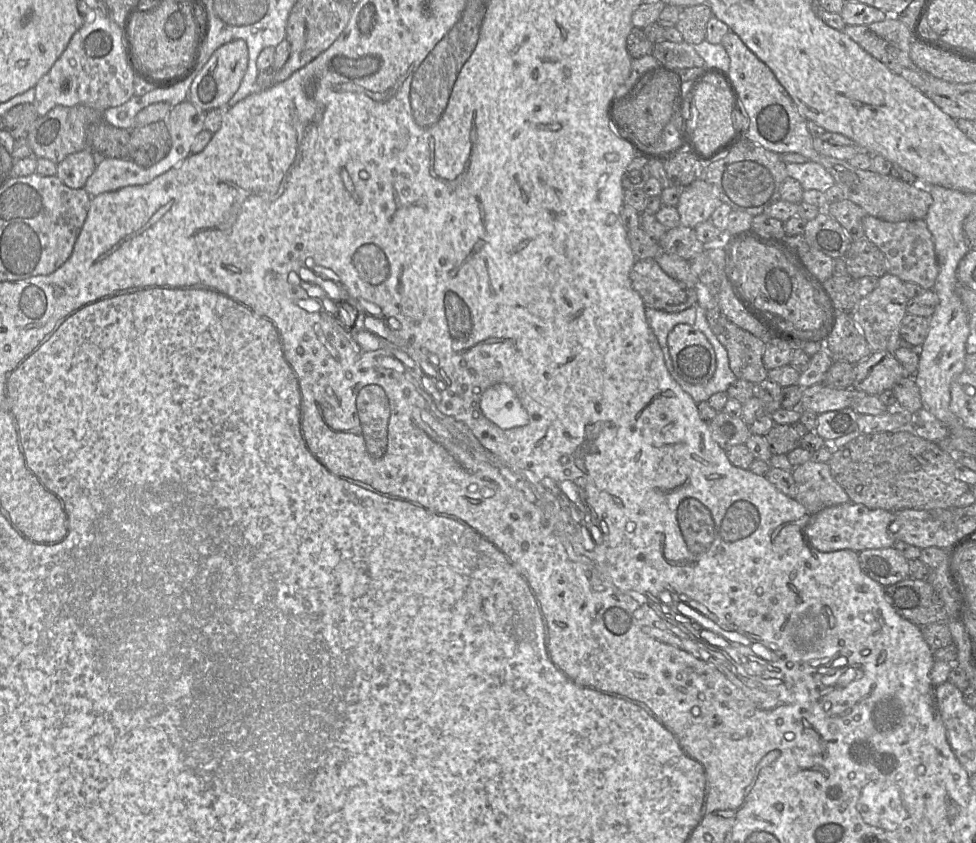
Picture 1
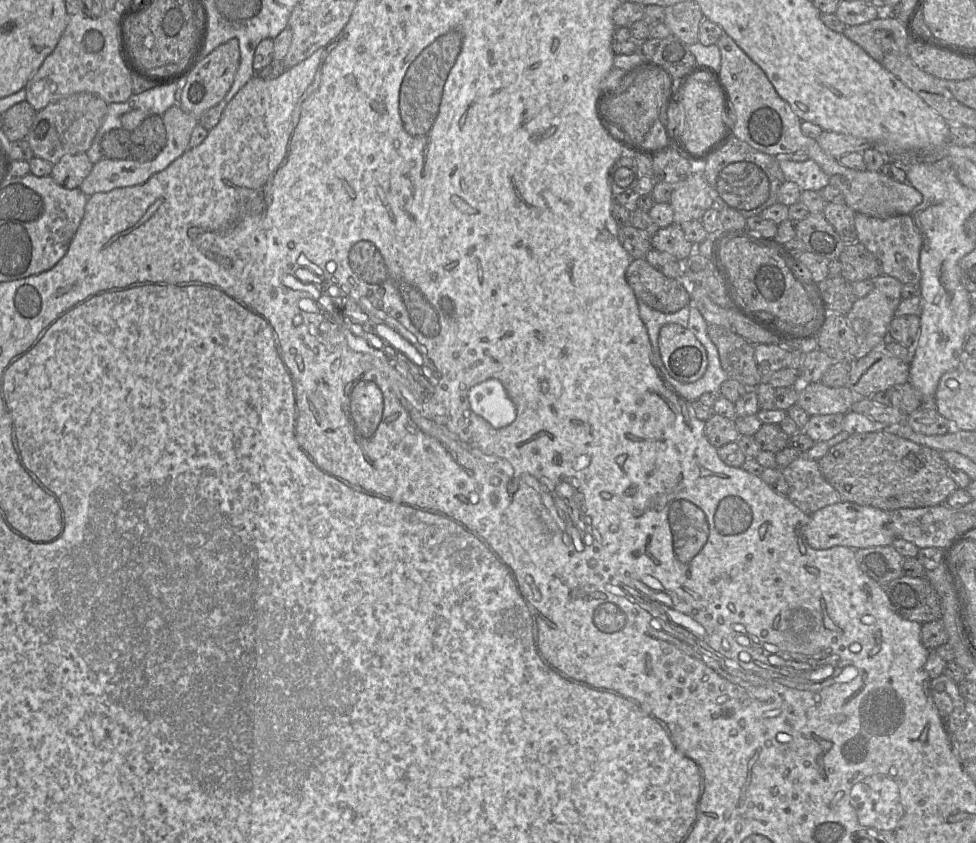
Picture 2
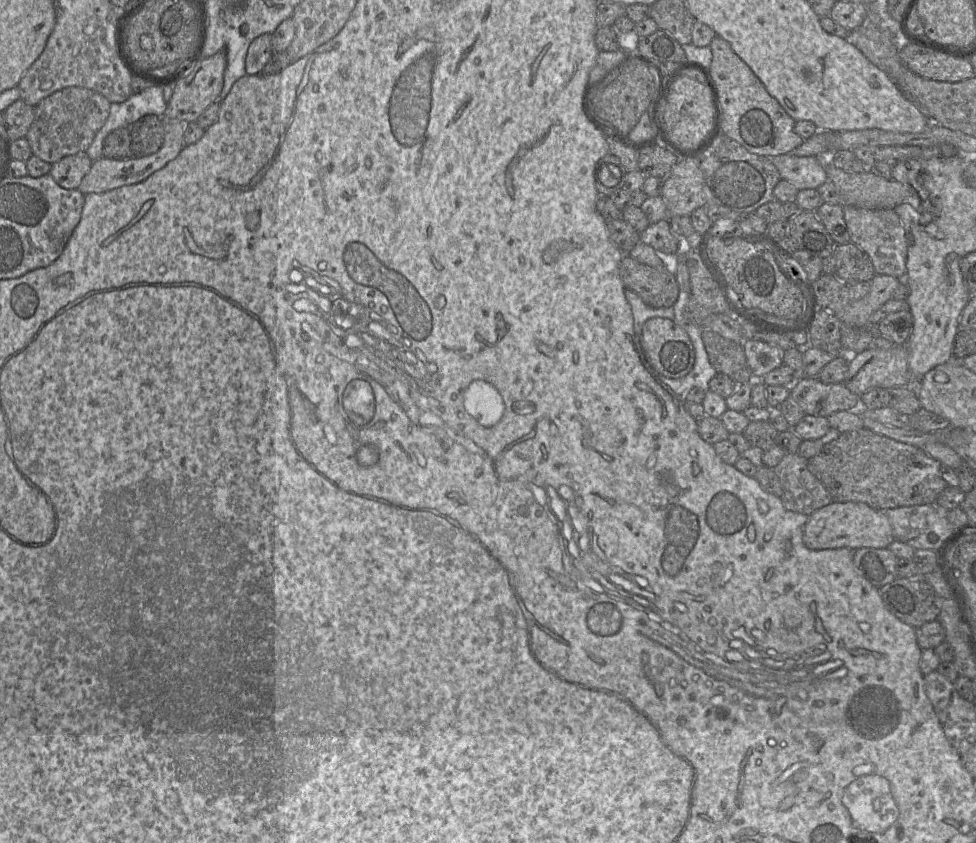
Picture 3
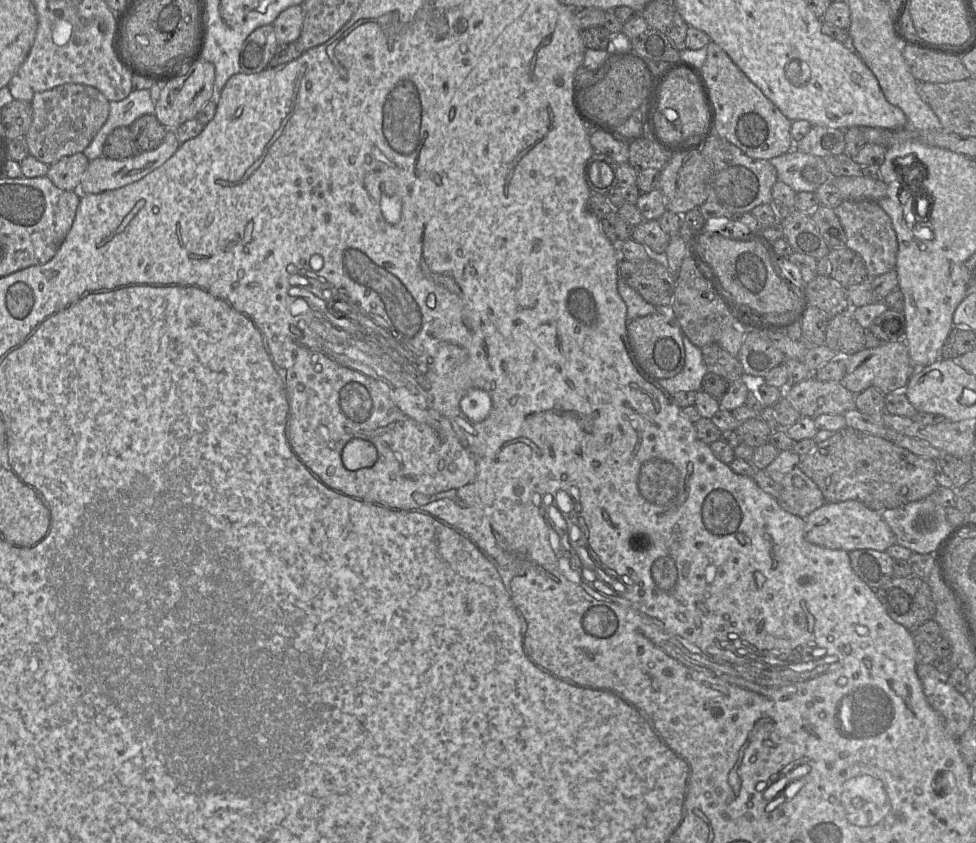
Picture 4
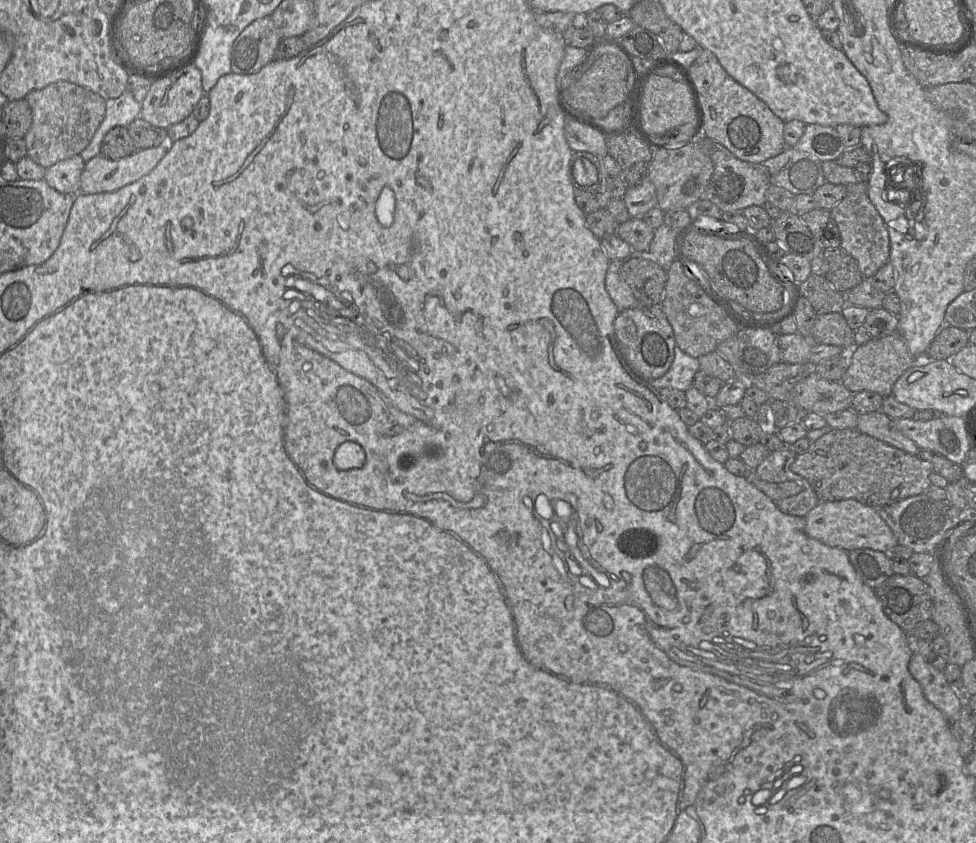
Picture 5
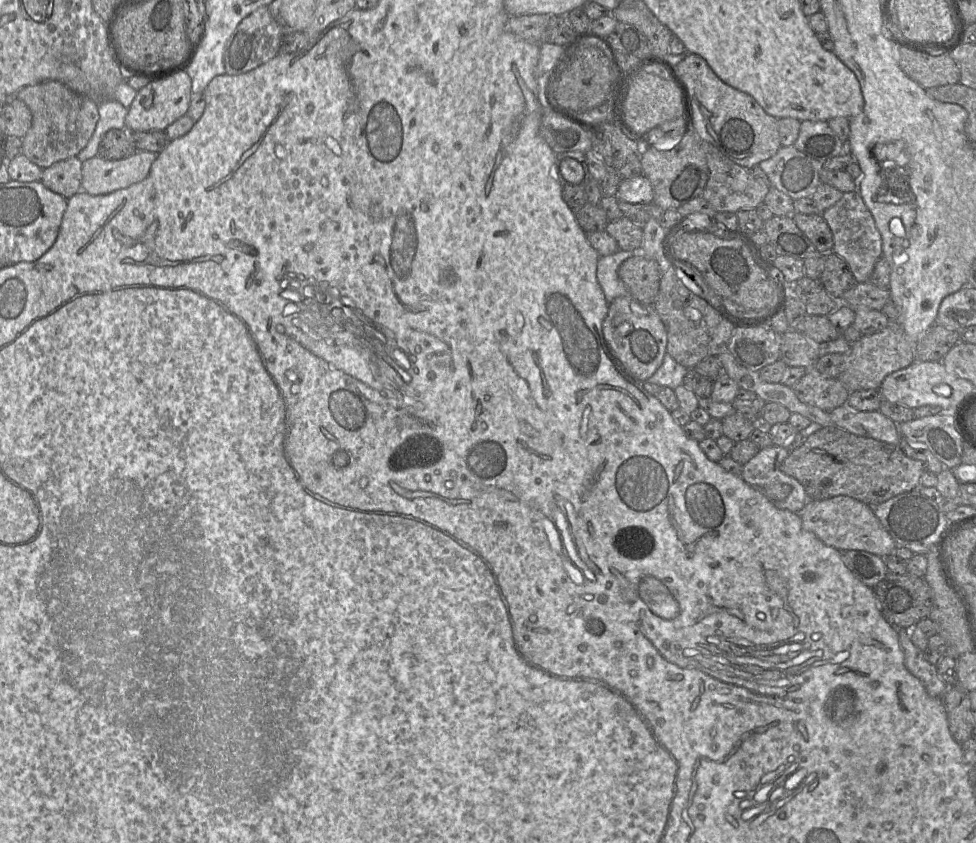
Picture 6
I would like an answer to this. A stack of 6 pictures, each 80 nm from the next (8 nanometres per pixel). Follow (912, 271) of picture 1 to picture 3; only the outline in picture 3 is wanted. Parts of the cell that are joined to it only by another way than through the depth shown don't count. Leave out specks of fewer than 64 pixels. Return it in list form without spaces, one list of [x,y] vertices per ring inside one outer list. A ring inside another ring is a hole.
[[[843,207],[850,242],[858,246],[871,259],[876,274],[891,275],[905,281],[908,240],[903,224],[893,209]]]

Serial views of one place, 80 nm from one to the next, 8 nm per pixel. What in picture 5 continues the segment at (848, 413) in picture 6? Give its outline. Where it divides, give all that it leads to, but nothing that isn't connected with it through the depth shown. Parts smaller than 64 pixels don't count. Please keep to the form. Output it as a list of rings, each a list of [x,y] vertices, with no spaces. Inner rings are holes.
[[[881,410],[858,414],[856,429],[863,434],[878,439],[911,455],[919,455],[921,451],[913,440],[906,437],[895,427],[894,420]]]

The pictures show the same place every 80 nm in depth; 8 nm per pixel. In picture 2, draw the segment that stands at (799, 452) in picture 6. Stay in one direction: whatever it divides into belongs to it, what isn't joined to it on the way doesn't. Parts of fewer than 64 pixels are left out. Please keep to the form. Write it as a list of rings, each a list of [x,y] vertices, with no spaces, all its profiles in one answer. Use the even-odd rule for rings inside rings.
[[[885,431],[852,434],[831,447],[817,462],[824,479],[839,493],[840,502],[853,502],[882,510],[922,508],[944,504],[949,495],[958,489],[948,475],[949,466],[941,452]]]

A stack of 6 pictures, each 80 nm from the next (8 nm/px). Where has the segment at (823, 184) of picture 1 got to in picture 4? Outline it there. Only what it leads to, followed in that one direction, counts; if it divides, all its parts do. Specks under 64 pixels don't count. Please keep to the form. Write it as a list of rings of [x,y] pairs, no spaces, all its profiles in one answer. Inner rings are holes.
[[[794,148],[771,158],[769,163],[776,170],[778,181],[788,185],[796,193],[814,193],[831,178],[824,158],[805,154]]]

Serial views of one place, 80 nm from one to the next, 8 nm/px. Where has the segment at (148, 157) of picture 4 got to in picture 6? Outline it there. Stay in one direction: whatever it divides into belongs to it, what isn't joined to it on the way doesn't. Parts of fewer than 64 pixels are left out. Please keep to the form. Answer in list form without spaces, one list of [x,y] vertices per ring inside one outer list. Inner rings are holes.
[[[137,151],[121,160],[107,160],[98,155],[82,164],[83,191],[92,195],[108,194],[143,181],[159,153]]]

